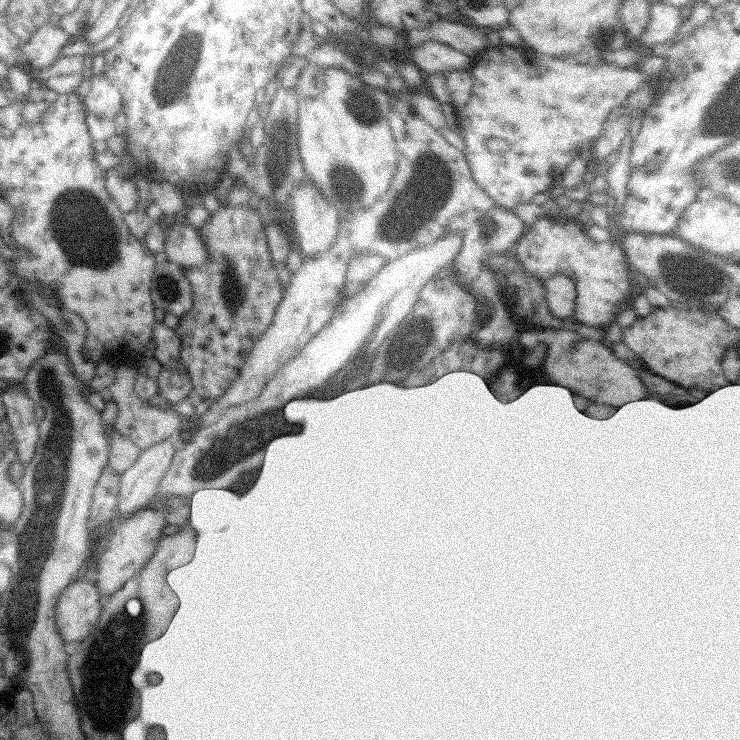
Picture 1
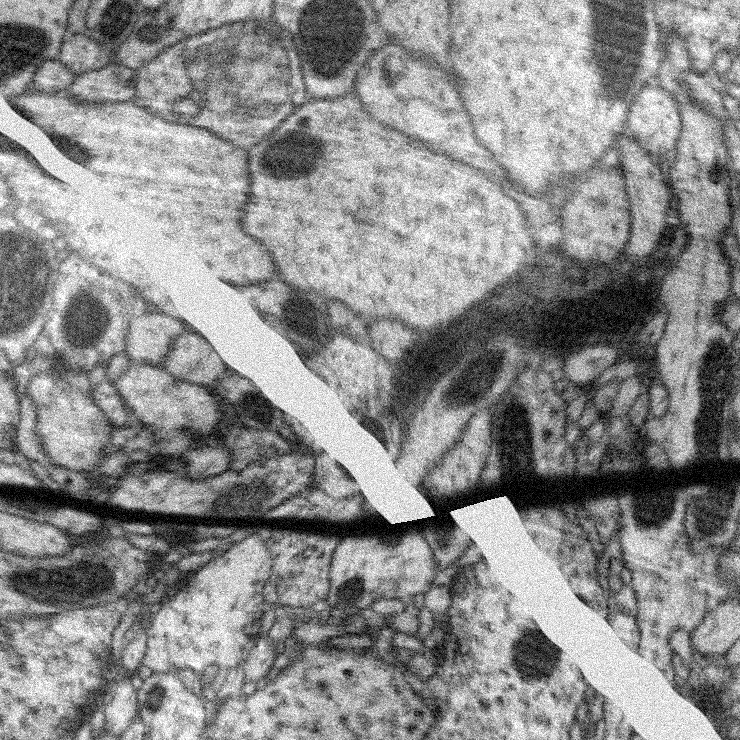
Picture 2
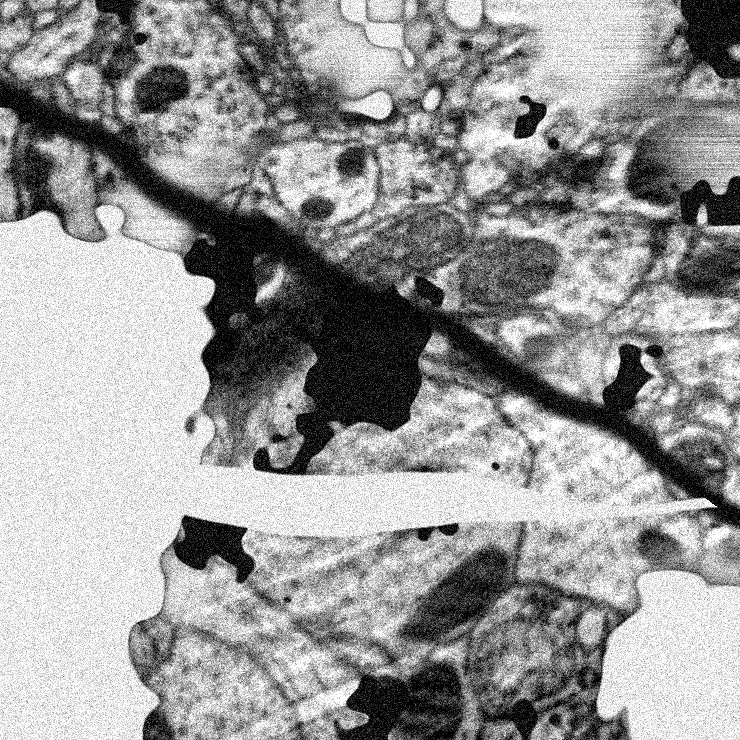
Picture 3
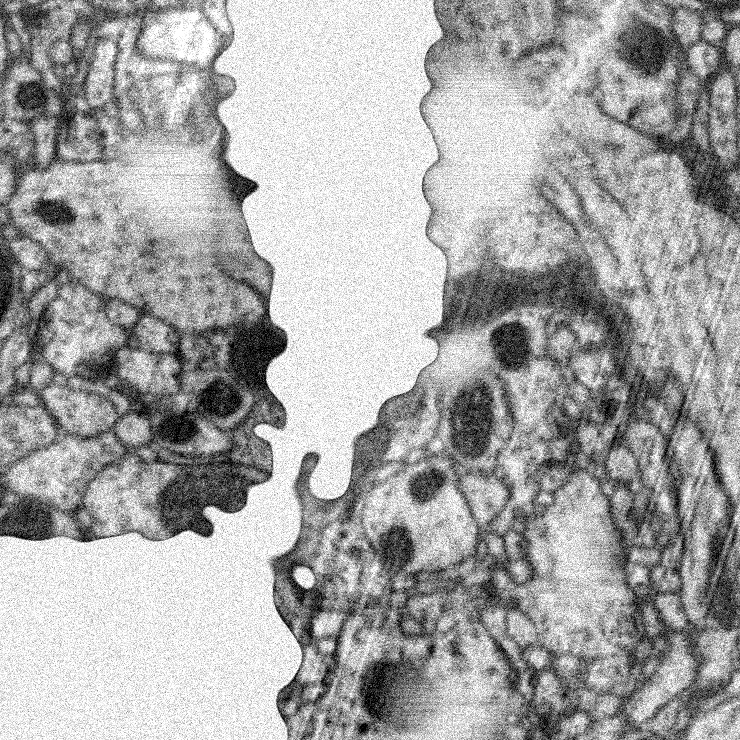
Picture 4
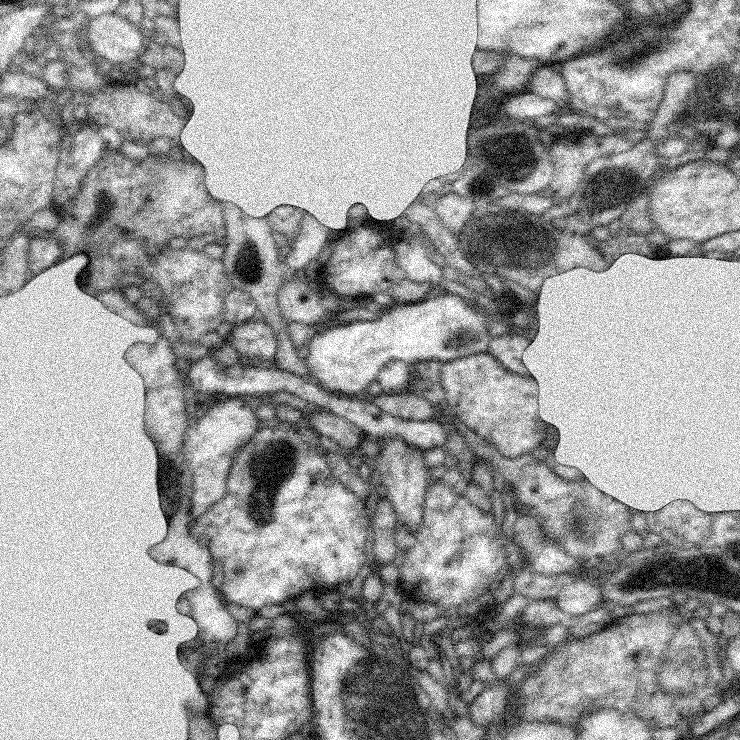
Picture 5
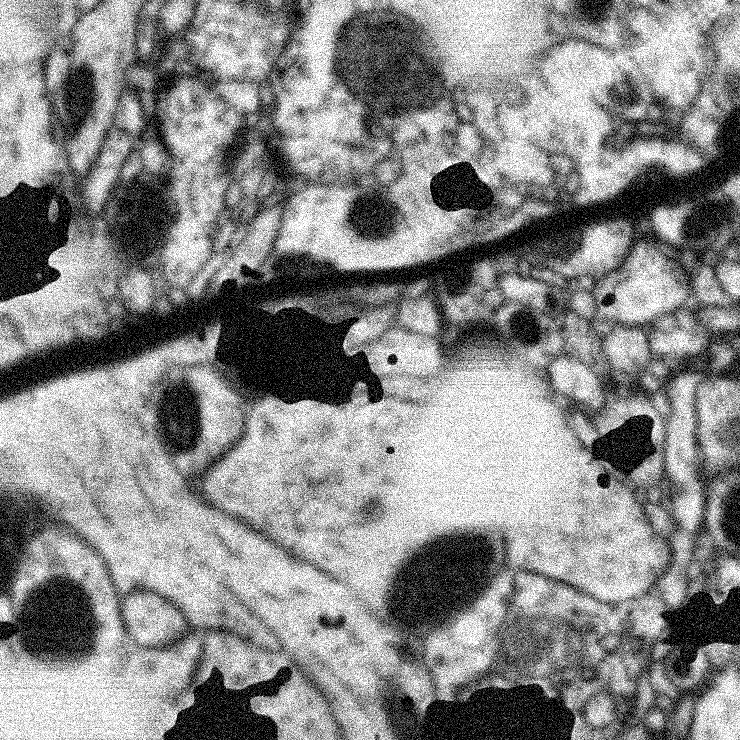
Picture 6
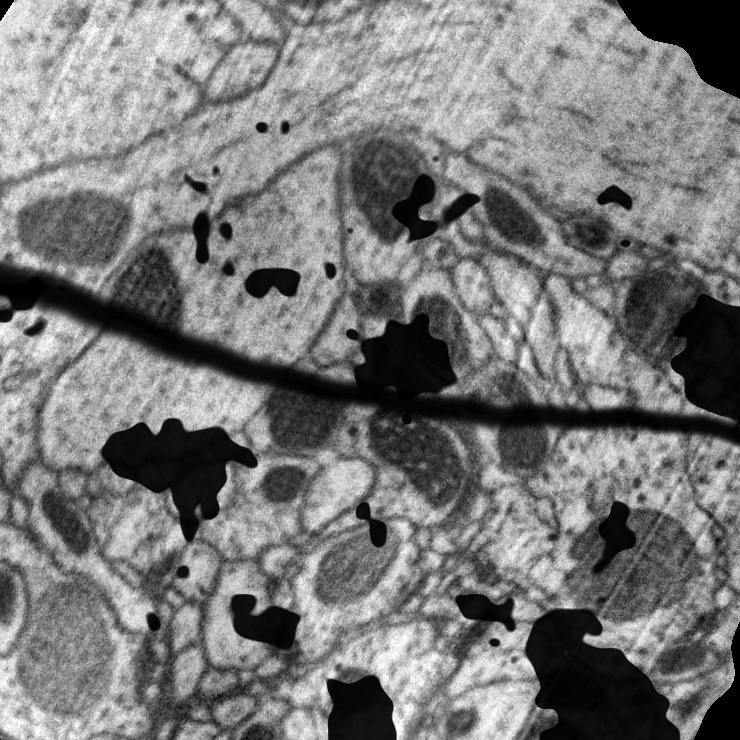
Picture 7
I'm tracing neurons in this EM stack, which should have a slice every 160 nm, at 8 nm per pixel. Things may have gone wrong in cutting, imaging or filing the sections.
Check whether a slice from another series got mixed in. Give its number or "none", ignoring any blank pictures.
5

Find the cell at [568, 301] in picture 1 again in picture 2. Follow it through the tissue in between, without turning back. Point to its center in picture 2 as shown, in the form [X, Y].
[204, 462]

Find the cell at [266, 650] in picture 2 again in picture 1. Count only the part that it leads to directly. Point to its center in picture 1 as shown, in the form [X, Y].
[437, 58]

